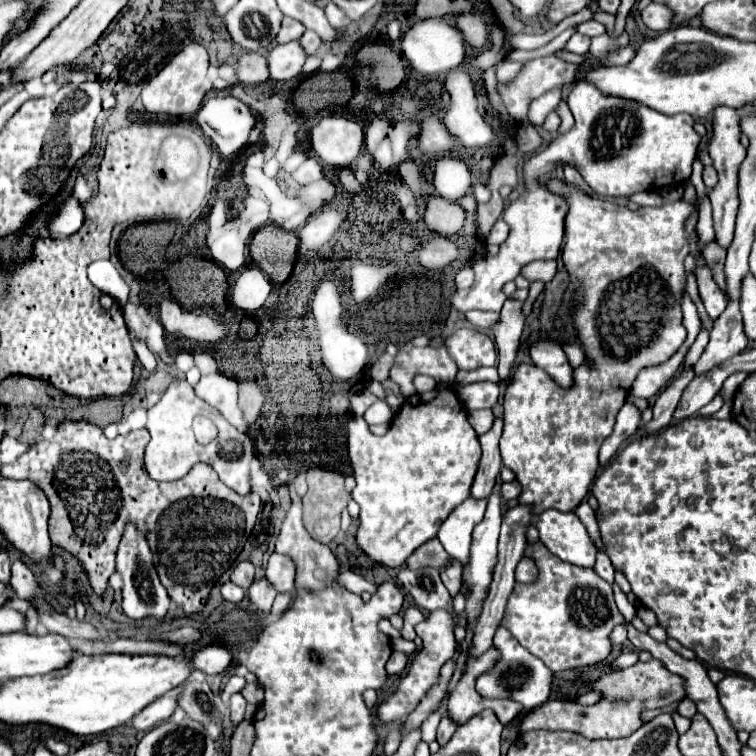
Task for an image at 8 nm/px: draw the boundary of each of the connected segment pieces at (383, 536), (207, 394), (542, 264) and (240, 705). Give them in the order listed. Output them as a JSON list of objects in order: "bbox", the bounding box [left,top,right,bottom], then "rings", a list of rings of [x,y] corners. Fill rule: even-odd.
[{"bbox":[347,384,481,568],"rings":[[[447,384],[435,386],[435,390],[427,394],[409,396],[395,414],[385,436],[373,436],[361,416],[353,416],[349,420],[347,436],[353,476],[357,480],[351,496],[361,506],[357,542],[371,560],[389,568],[401,568],[419,544],[437,536],[443,520],[469,496],[481,458],[477,434],[467,420],[467,412],[461,406],[455,388]]]},{"bbox":[195,374,249,432],"rings":[[[223,374],[201,376],[195,384],[195,394],[217,408],[237,430],[249,432],[249,422],[243,418],[243,412],[237,406],[237,382]]]},{"bbox":[525,260,557,282],"rings":[[[537,260],[525,266],[525,276],[533,282],[533,280],[543,280],[549,282],[557,272],[557,262],[555,260]]]},{"bbox":[231,694,245,726],"rings":[[[233,694],[231,696],[231,722],[233,726],[239,726],[243,722],[243,716],[245,716],[245,700],[241,694]]]}]

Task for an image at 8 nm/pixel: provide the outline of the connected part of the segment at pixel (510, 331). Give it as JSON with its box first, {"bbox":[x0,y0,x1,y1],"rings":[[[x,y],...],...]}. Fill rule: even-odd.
{"bbox":[495,296,523,384],"rings":[[[509,296],[501,310],[503,320],[499,320],[499,328],[495,328],[495,346],[499,354],[499,384],[505,384],[515,366],[515,354],[519,346],[519,336],[523,330],[523,302]]]}

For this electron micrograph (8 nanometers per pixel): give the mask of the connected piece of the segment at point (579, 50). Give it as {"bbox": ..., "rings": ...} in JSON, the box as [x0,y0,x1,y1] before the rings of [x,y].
{"bbox":[565,34,589,54],"rings":[[[573,34],[573,36],[567,40],[565,50],[567,50],[567,52],[573,52],[573,54],[587,54],[587,52],[589,52],[589,38],[583,36],[583,34]]]}

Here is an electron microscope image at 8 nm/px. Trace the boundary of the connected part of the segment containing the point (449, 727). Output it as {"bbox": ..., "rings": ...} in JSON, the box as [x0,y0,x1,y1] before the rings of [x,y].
{"bbox":[437,714,455,746],"rings":[[[445,714],[441,724],[439,724],[439,728],[437,728],[437,742],[439,742],[439,746],[445,746],[451,740],[453,732],[455,732],[455,726],[451,724],[451,720],[447,720],[447,714]]]}

